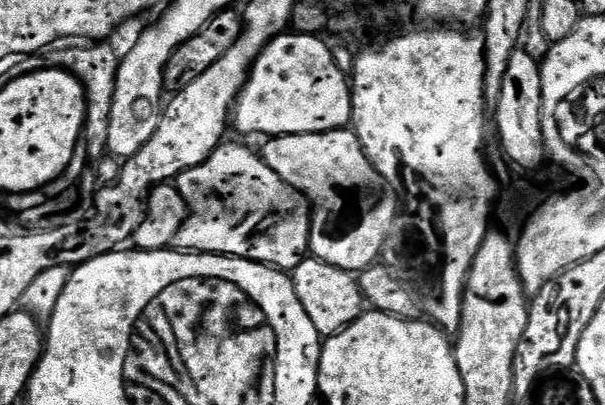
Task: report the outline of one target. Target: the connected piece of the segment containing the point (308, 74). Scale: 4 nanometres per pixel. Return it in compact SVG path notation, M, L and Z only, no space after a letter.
M287 31L274 37L250 69L250 78L234 102L232 125L242 133L263 133L273 139L288 135L316 135L351 124L352 85L340 71L334 49L312 33Z

